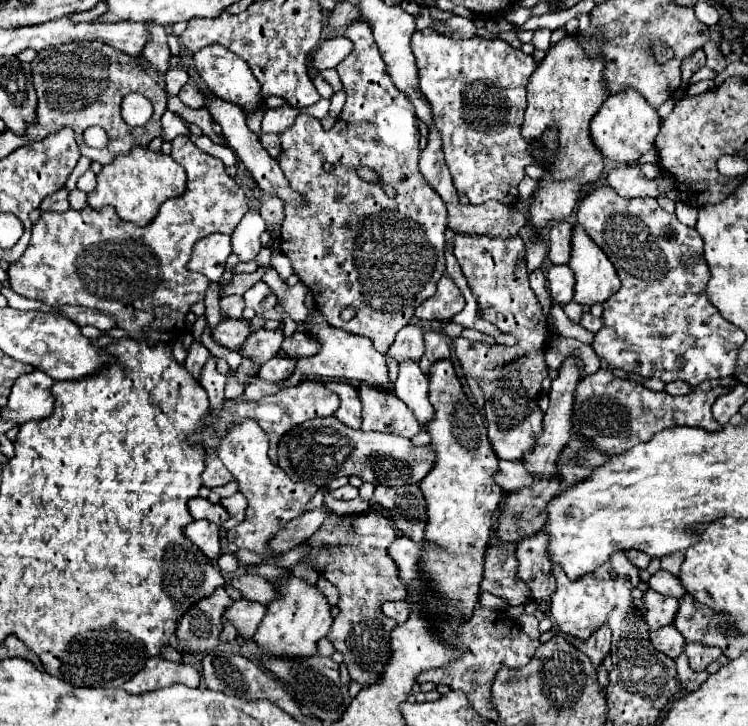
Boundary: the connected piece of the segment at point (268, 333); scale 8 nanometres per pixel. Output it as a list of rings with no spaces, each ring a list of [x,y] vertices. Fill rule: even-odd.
[[[260,327],[252,335],[246,337],[246,341],[242,343],[242,347],[238,347],[236,353],[240,353],[242,357],[250,357],[256,365],[262,365],[270,357],[276,355],[282,341],[284,341],[284,331],[282,329]]]

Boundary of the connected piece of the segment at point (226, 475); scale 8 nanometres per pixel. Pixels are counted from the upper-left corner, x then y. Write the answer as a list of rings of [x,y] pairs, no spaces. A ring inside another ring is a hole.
[[[214,445],[208,447],[206,451],[206,469],[202,473],[202,481],[208,489],[226,485],[232,479],[232,473],[224,467],[224,463],[218,459],[218,455],[214,453]]]

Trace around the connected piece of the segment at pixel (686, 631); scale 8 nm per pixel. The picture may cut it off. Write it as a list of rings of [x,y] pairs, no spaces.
[[[686,593],[680,599],[678,613],[674,617],[674,627],[682,633],[686,641],[706,643],[724,651],[728,647],[728,637],[722,631],[732,631],[732,625],[726,619],[728,615],[710,611],[710,607],[702,607],[702,603],[698,603],[690,593]]]

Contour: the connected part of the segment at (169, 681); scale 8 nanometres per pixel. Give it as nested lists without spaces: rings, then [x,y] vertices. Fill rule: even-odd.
[[[152,657],[146,661],[146,667],[136,673],[130,681],[124,683],[124,689],[132,695],[146,693],[162,687],[170,687],[176,683],[184,683],[188,687],[200,685],[200,673],[186,663],[172,663],[160,657]]]

